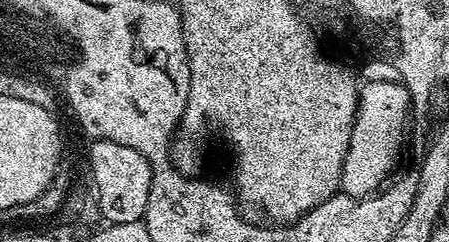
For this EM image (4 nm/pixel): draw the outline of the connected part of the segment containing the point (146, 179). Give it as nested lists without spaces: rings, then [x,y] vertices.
[[[95,140],[90,145],[91,151],[87,154],[91,161],[89,179],[96,188],[97,199],[100,200],[100,219],[112,226],[140,221],[146,215],[149,204],[152,159],[137,152],[137,148],[113,144],[109,140]]]

